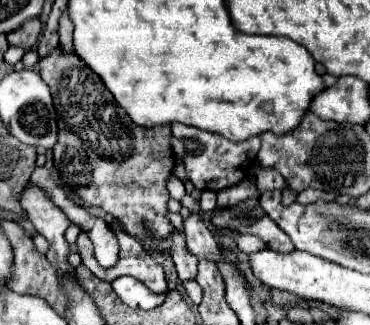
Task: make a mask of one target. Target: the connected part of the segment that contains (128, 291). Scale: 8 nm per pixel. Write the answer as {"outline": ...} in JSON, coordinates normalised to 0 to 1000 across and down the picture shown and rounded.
{"outline":[[[346,846],[314,852],[297,877],[314,895],[314,908],[330,920],[330,932],[341,932],[357,951],[416,951],[449,914],[449,902],[443,908],[411,902],[395,877],[384,877],[378,865],[368,865],[362,852],[346,852]]]}

